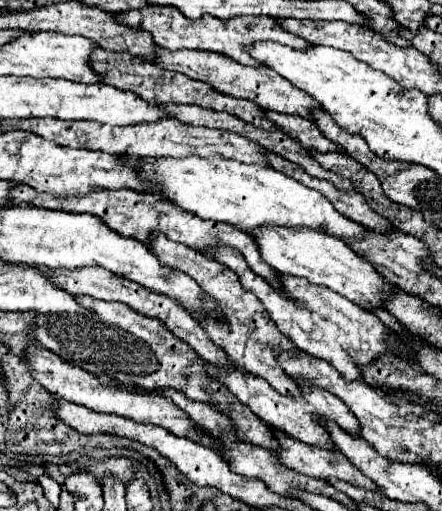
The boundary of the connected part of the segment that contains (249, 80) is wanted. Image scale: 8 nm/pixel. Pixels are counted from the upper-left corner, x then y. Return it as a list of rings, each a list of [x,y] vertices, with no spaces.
[[[160,49],[156,53],[158,53],[156,63],[160,67],[170,69],[170,71],[180,71],[180,73],[188,75],[190,79],[206,81],[208,85],[212,85],[216,91],[220,91],[224,95],[232,95],[238,99],[250,99],[250,101],[258,103],[262,109],[300,115],[300,117],[312,119],[312,121],[314,121],[312,111],[322,109],[322,105],[318,105],[318,101],[314,101],[306,91],[302,91],[302,89],[294,87],[290,81],[282,79],[270,67],[246,67],[222,53],[212,53],[212,51],[166,51],[166,49]]]

